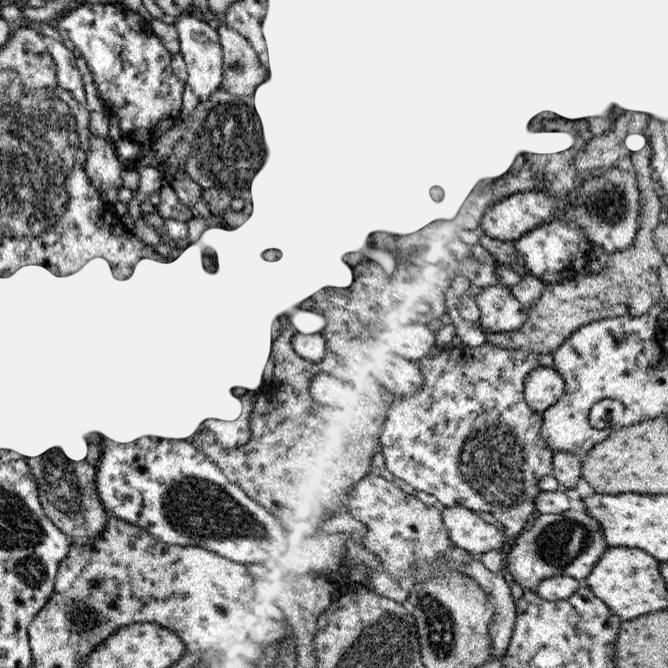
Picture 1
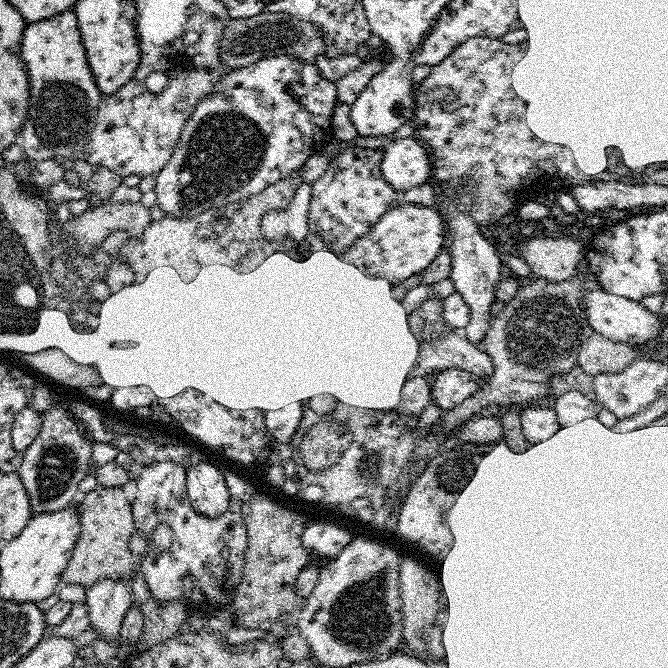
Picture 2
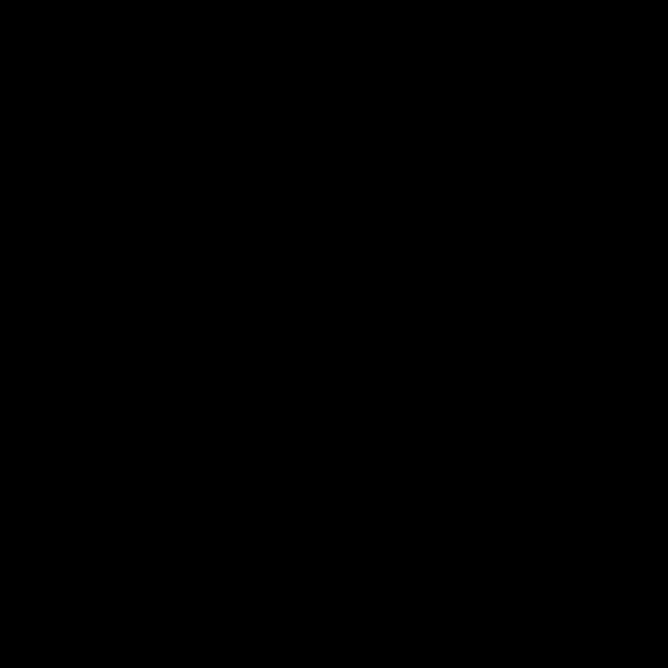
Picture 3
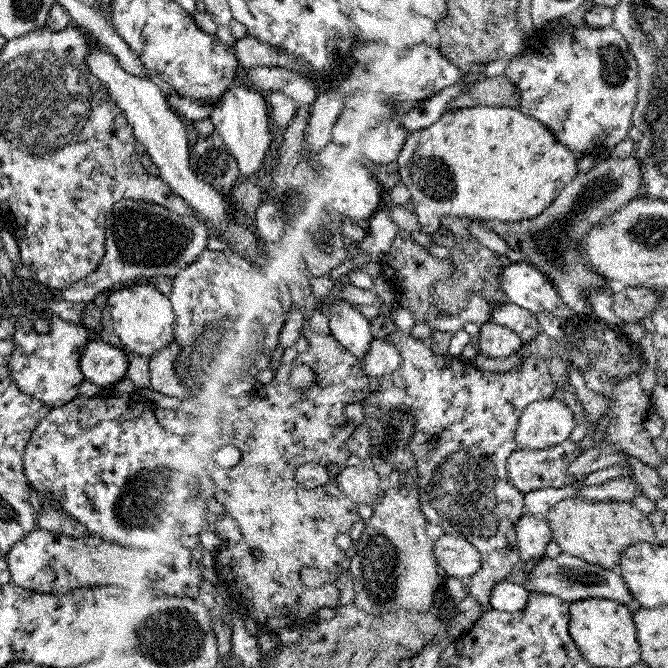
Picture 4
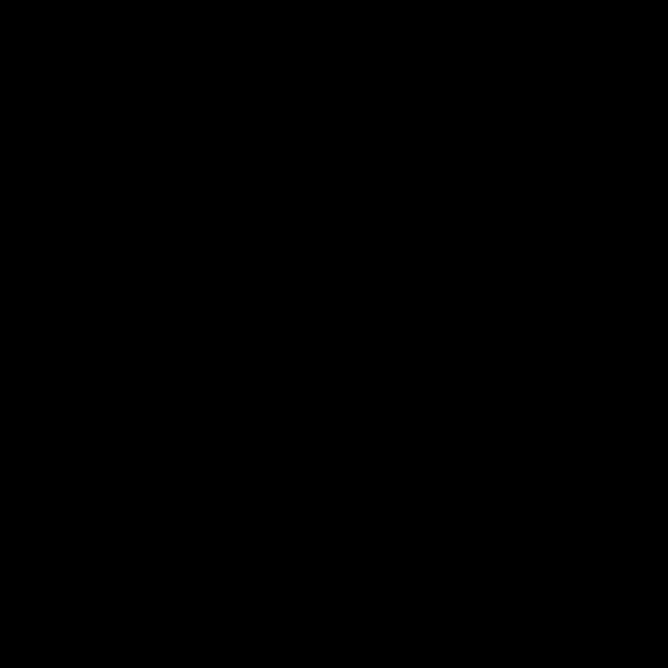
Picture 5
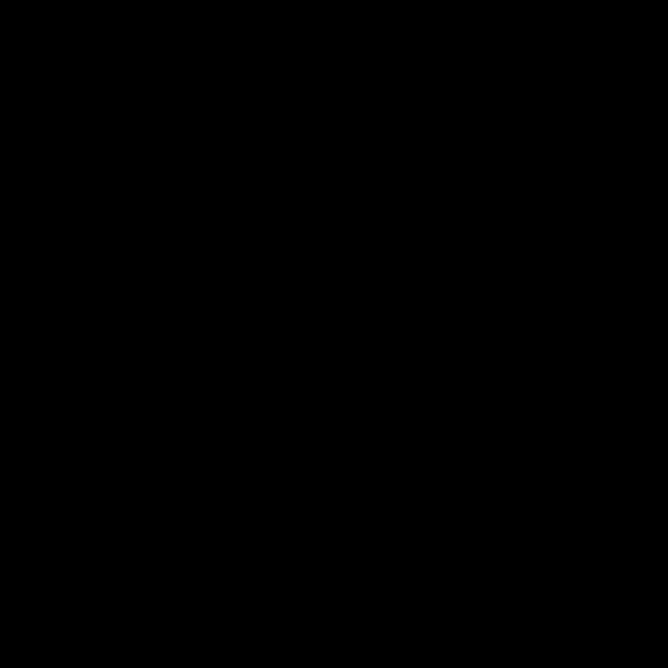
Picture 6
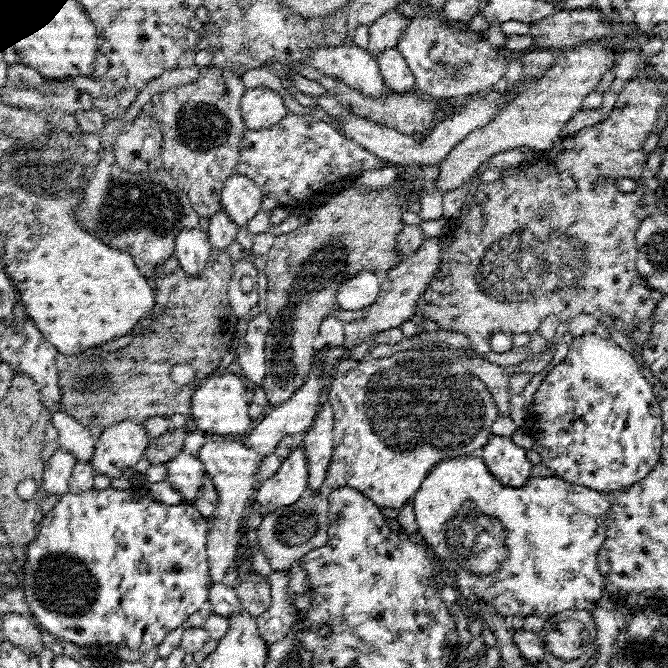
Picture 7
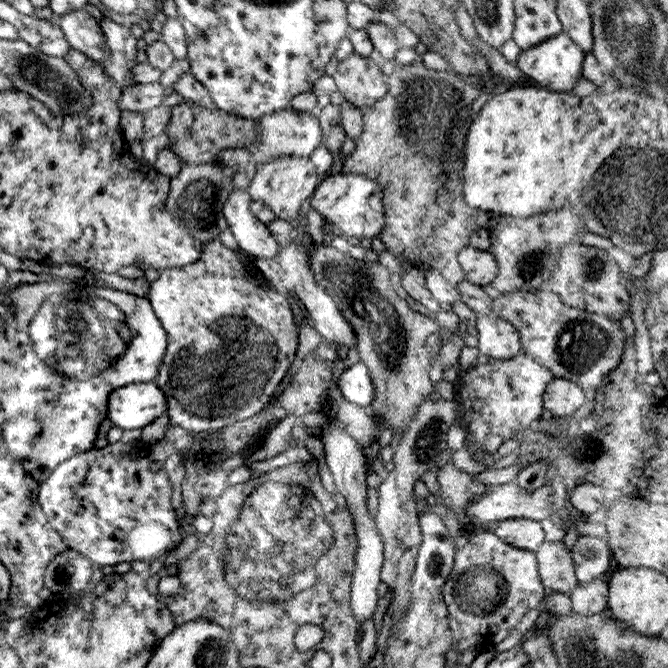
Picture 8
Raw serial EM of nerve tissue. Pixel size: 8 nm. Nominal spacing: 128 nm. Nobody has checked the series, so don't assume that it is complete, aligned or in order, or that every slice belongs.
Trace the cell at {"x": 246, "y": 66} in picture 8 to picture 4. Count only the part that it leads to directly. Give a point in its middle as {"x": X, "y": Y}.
{"x": 312, "y": 15}

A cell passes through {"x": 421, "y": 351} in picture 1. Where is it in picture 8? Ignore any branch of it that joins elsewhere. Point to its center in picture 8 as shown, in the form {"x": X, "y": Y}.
{"x": 355, "y": 383}

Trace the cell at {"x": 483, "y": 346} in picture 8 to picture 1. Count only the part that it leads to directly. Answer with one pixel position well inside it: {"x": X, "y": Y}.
{"x": 499, "y": 311}

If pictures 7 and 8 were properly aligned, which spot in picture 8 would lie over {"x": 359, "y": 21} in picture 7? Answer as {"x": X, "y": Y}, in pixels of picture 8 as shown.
{"x": 578, "y": 532}

